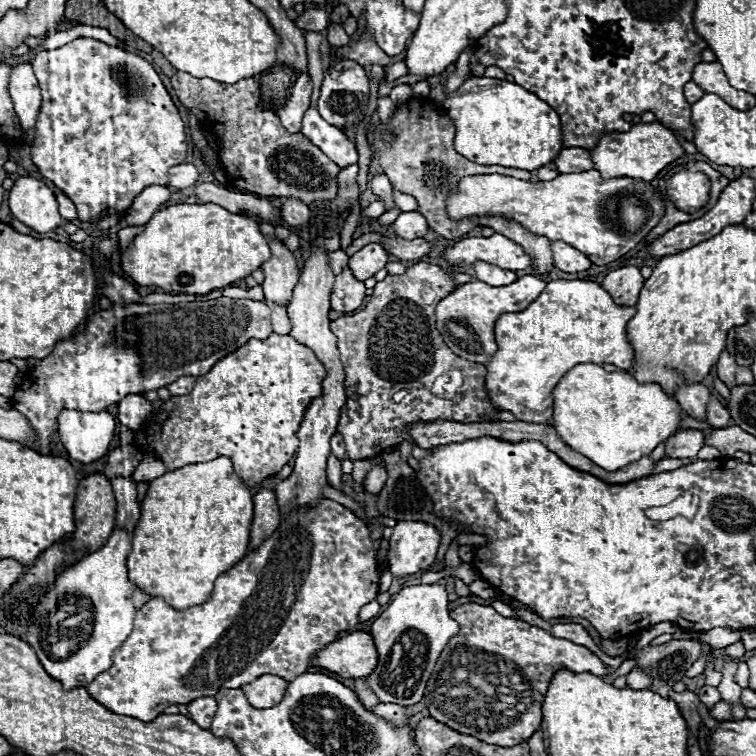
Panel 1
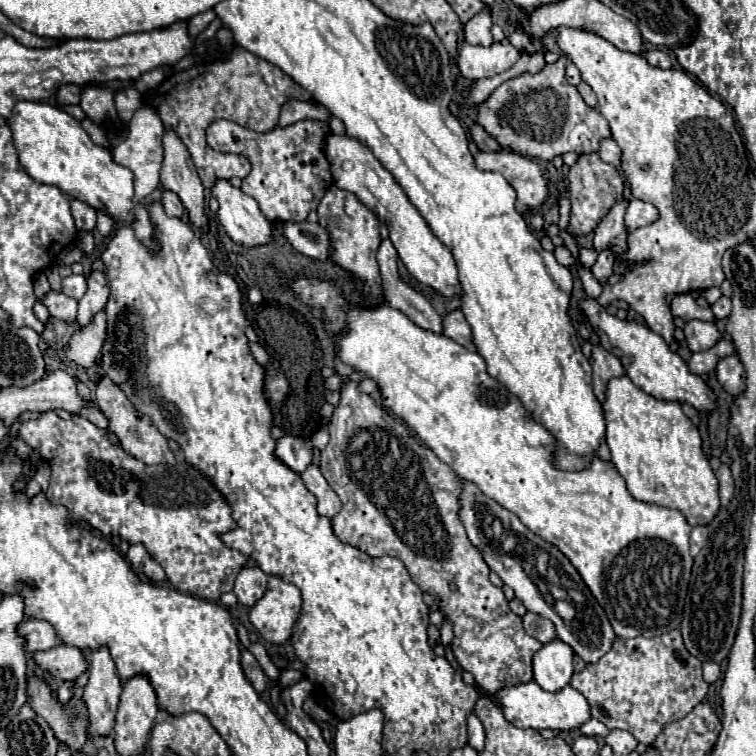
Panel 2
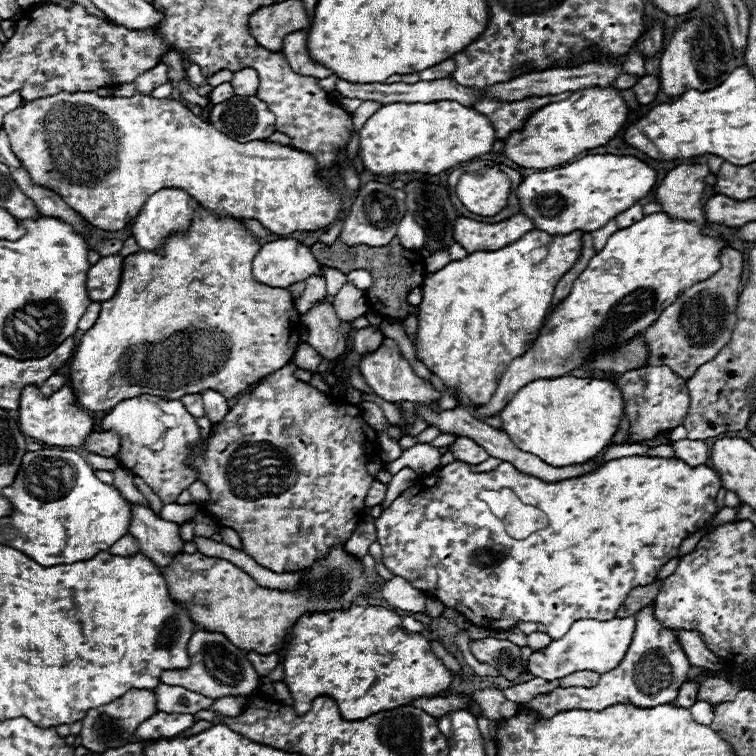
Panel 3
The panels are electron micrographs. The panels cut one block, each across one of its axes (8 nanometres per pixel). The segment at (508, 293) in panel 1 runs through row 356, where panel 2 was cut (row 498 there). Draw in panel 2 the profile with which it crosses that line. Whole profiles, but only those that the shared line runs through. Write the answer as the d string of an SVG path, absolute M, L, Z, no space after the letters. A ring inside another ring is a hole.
M464 482L460 504L462 504L460 520L466 526L466 534L470 542L482 552L490 570L494 570L502 578L502 582L514 590L516 598L526 606L526 610L540 614L544 618L550 618L556 626L558 638L570 644L572 650L584 662L600 660L612 648L616 634L602 606L596 602L596 598L584 584L578 570L572 566L572 562L554 544L530 532L512 512L508 512L488 496L484 496L476 484ZM506 538L514 538L514 544L510 550L504 548ZM558 600L566 600L576 610L576 616L572 620L564 620L556 612Z

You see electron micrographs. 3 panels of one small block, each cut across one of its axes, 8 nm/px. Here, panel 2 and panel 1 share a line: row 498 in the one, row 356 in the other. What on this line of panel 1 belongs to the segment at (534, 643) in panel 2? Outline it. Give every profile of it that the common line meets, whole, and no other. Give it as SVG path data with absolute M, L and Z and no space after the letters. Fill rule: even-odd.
M418 262L410 266L400 276L388 276L386 280L378 282L374 286L372 300L366 304L364 310L358 310L352 316L342 316L330 322L330 330L338 338L338 350L340 360L344 364L346 372L346 404L340 412L338 420L338 432L344 436L346 452L350 460L366 460L376 458L384 450L392 446L400 446L408 442L410 446L416 446L414 438L410 436L410 426L418 422L434 422L434 420L454 420L454 422L496 422L496 414L500 414L500 408L496 408L488 394L486 394L486 368L476 362L466 362L464 358L456 356L446 342L442 340L440 332L436 330L436 304L446 298L446 294L452 294L458 288L452 272L442 270L436 264ZM450 366L456 366L464 374L464 384L458 388L456 398L440 398L430 392L434 380L448 372ZM398 390L410 390L410 394L404 396L402 402L394 402L392 394Z

